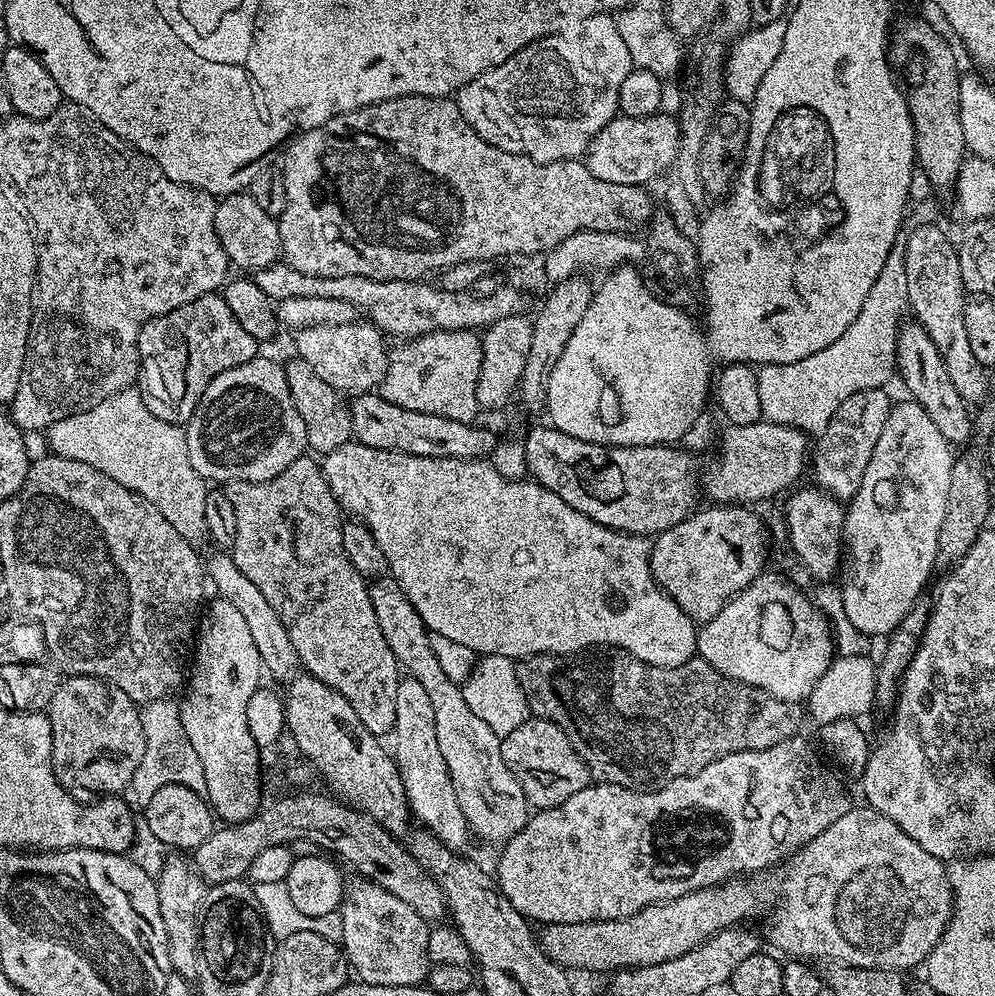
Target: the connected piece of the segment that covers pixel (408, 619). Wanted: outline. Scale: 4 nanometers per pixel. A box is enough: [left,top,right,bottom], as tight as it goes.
[368,578,530,844]

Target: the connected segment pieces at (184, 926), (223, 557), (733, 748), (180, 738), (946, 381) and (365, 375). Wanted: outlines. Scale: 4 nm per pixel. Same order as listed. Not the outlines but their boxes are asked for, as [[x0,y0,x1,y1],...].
[[155,854,205,978],[206,550,301,681],[516,650,797,792],[130,699,206,806],[896,324,974,445],[295,323,389,394]]

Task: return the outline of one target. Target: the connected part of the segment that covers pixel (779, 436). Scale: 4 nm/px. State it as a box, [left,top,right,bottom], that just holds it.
[702,418,810,506]

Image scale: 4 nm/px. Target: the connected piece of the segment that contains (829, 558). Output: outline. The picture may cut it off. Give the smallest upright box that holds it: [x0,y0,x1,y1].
[784,486,845,576]

